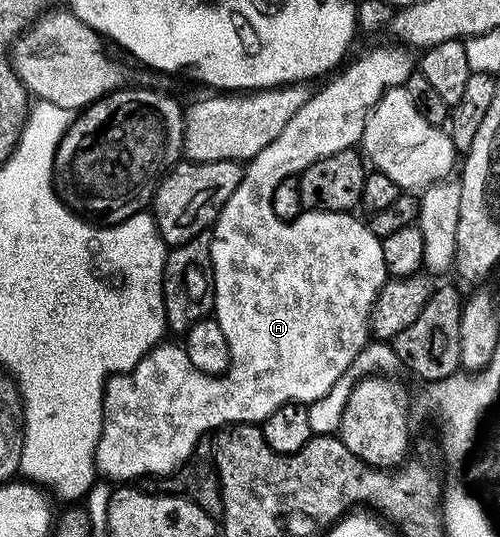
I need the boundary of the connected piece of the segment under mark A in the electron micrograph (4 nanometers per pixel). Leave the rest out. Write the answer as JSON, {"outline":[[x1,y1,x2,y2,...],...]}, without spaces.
{"outline":[[398,48,373,49,357,58,351,66,348,64,342,71,336,72,326,82,328,85,324,89,318,90,316,88,305,103,305,107,301,107,301,111,297,111,297,115,293,115,293,119,289,119,289,123,285,123,285,131,281,131,281,135,277,135,277,139,273,139,273,143,269,143,269,147,265,147,265,151,261,151,251,161,246,162,241,183,237,183,237,191,233,191,233,195,229,195,229,203,225,203,221,215,216,219,213,228,210,230,214,248,217,250,217,268,213,273,213,284,215,286,213,316,219,322,221,331,225,331,225,339,229,343,229,355,231,356,230,366,225,375,202,373,197,371,197,367,193,367,193,363,189,363,189,355,182,344,167,345,168,343,160,343,154,345,137,363,137,367,131,369,130,373,117,373,115,376,109,377,107,386,103,389,103,430,95,448,95,467,104,478,115,483,127,483,130,482,127,481,130,477,144,477,144,479,147,479,152,475,174,473,179,466,184,465,193,456,200,444,201,438,199,436,202,433,209,432,208,434,210,434,212,431,218,431,226,426,240,423,261,423,269,415,273,415,273,411,277,411,277,407,292,403,310,403,321,399,342,377,348,376,351,364,355,361,355,356,369,344,371,305,377,299,383,284,389,279,385,267,382,240,374,233,366,220,358,221,355,215,351,213,303,211,299,217,292,221,282,221,274,214,274,191,277,190,277,185,283,179,289,179,303,173,305,167,317,163,317,159,321,159,325,155,333,155,337,151,345,151,358,146,362,142,367,117,375,109,376,103,383,98,383,94,388,89,406,86,412,75,413,57,411,61,410,55,407,54,410,52,406,48]]}

